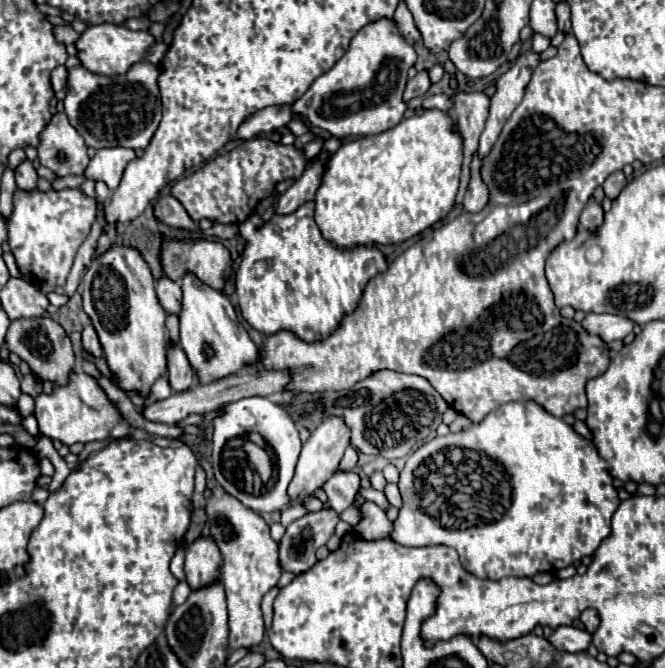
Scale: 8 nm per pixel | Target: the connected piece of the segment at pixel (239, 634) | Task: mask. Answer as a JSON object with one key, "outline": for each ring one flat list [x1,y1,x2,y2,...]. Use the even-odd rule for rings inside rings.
{"outline":[[211,495,205,513,211,523,211,537,215,539,223,555,221,583,225,587,229,609,229,647,251,649,261,643,265,635,261,599,269,589,277,585,283,573,283,569,279,567,279,545,271,539,269,525,265,523,265,519,243,503,239,503,239,499,235,499,233,495],[215,519,223,519,223,523,215,523],[223,527,231,527,231,531,235,531,235,539,231,539,231,543,223,543]]}

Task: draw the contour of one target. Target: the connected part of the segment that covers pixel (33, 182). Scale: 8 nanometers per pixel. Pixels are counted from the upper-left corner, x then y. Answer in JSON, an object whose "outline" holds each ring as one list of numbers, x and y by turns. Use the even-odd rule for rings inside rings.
{"outline":[[23,161,17,169,15,169,15,179,17,179,17,189,21,191,33,191,37,189,37,171,33,169,33,165,29,161]]}

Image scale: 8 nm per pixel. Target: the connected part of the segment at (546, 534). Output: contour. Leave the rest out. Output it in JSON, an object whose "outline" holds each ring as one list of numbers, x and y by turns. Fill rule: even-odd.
{"outline":[[535,401,505,403,491,411,481,423,425,443,401,469,399,489,403,507,389,535,395,543,405,547,439,543,455,547,469,573,493,581,511,575,533,577,541,571,553,573,593,555,601,541,611,535,611,515,619,505,613,477,607,467,599,467,599,451,595,451,595,445,575,433,563,419,543,411],[433,453,447,453,441,475,427,471,427,459]]}

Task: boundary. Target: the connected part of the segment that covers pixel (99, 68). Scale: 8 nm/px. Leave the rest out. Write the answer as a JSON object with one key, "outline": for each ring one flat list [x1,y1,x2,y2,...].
{"outline":[[101,23,101,25,87,27,87,31,81,35,81,41,77,41,75,45,79,49,77,57,81,59,83,67,87,67,91,73,97,73,97,75,123,75,135,63,139,63,147,57,149,49,155,45,155,37,149,31,131,31,123,25]]}

